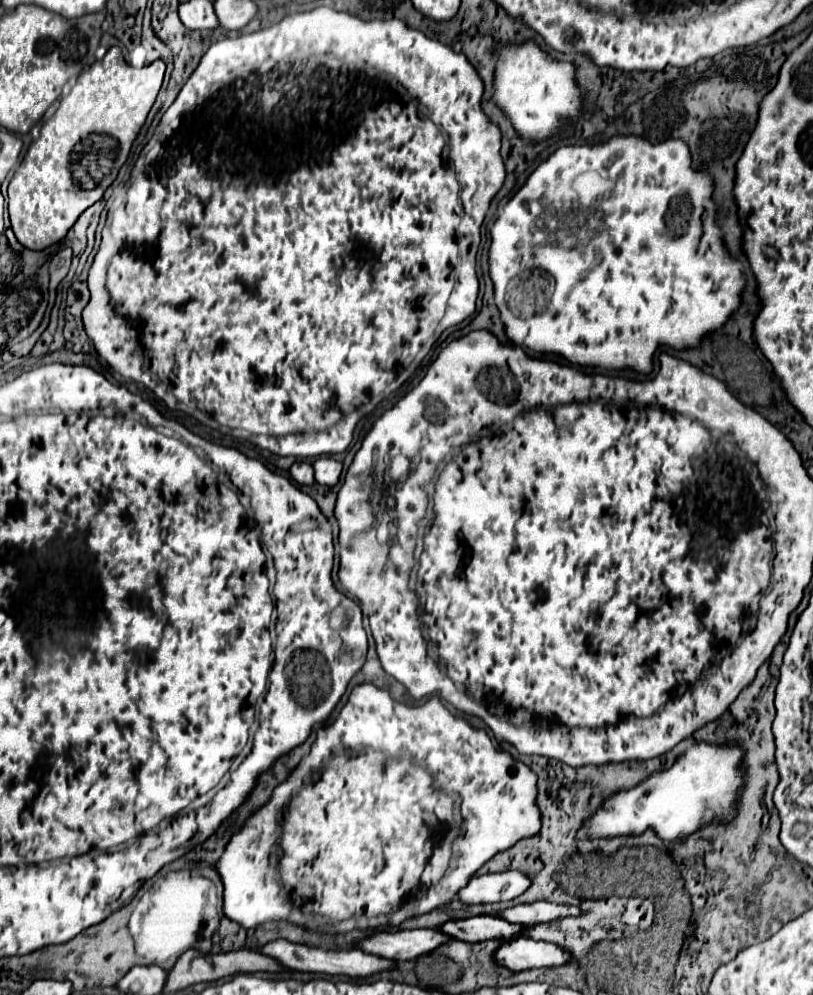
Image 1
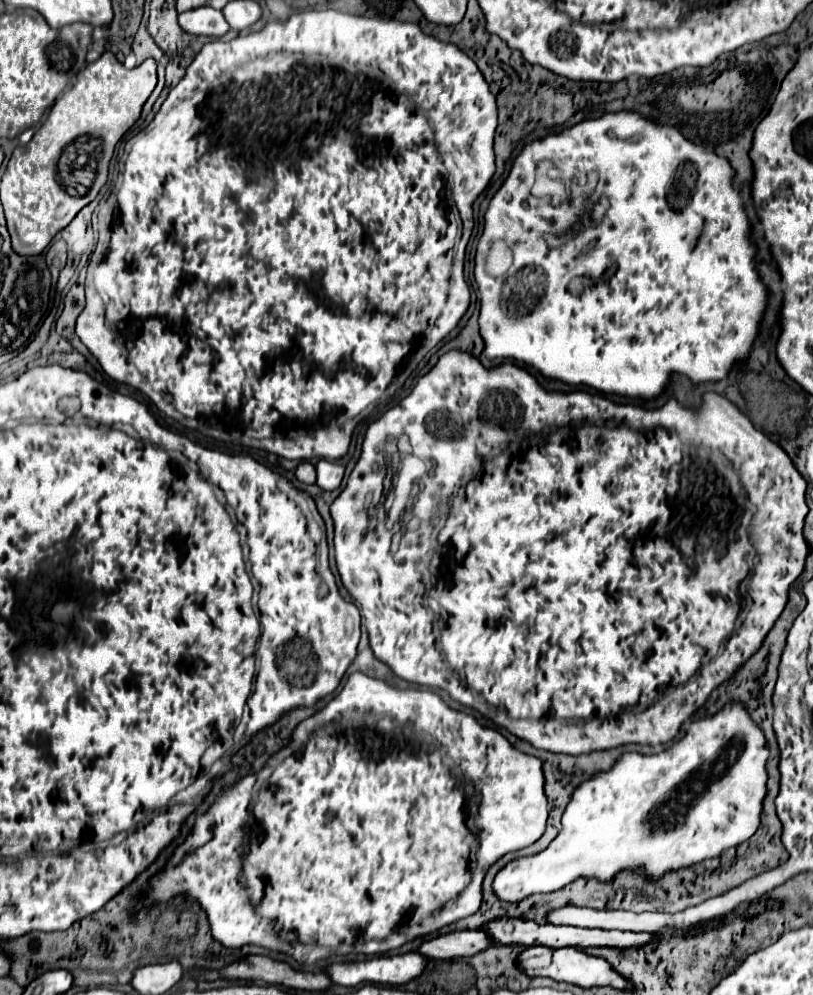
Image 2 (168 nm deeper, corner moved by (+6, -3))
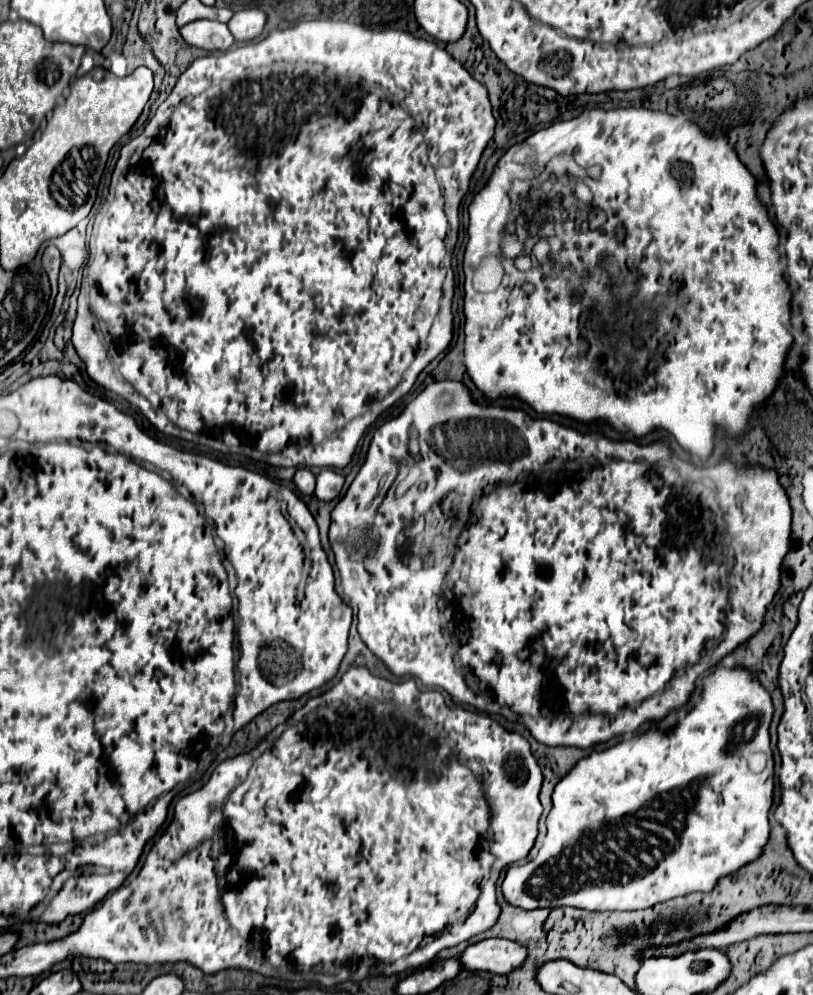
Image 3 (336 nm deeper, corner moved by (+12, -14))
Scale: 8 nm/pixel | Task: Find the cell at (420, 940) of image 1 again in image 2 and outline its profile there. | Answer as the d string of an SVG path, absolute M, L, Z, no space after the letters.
M451 931L445 935L437 935L429 941L423 941L415 953L431 959L457 959L457 957L471 957L487 947L493 941L485 935L485 931Z

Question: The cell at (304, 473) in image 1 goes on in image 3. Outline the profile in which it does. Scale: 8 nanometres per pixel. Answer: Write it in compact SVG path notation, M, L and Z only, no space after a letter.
M307 468L297 470L293 480L295 480L295 484L297 484L301 494L313 494L313 490L315 490L315 476Z

